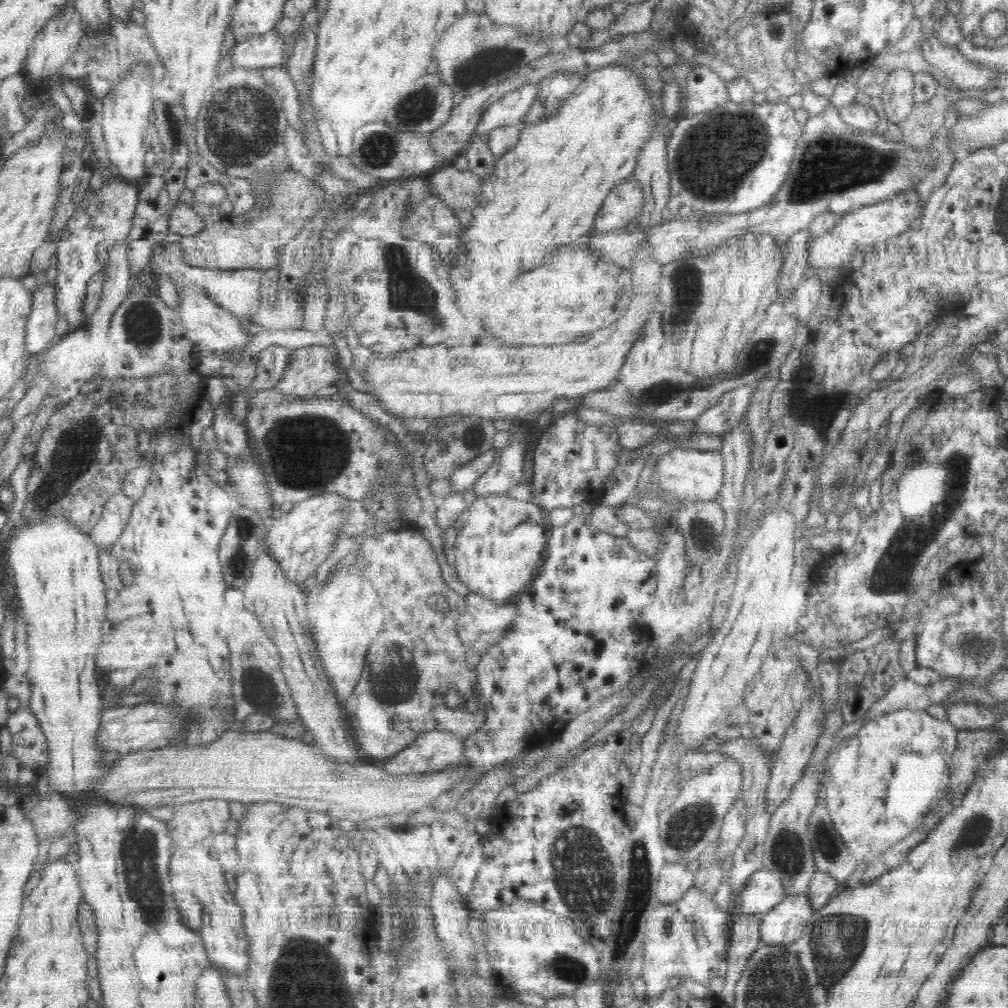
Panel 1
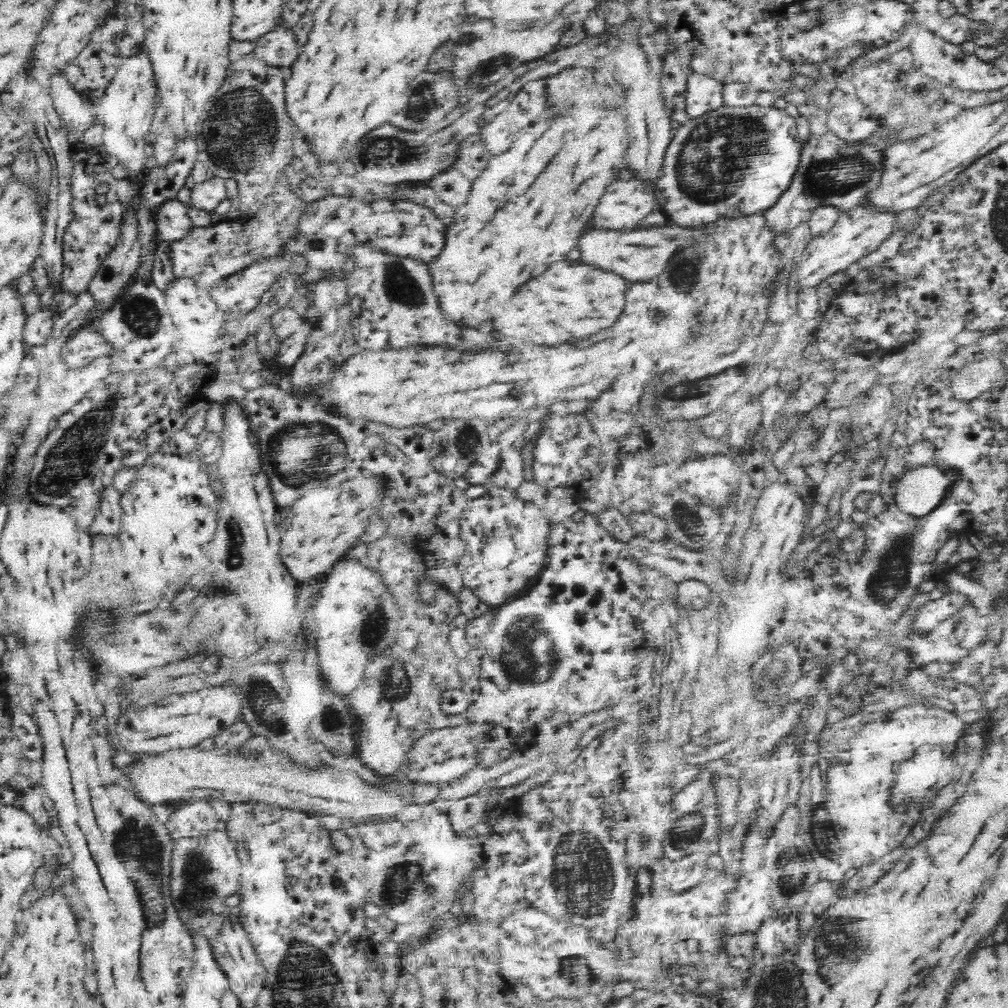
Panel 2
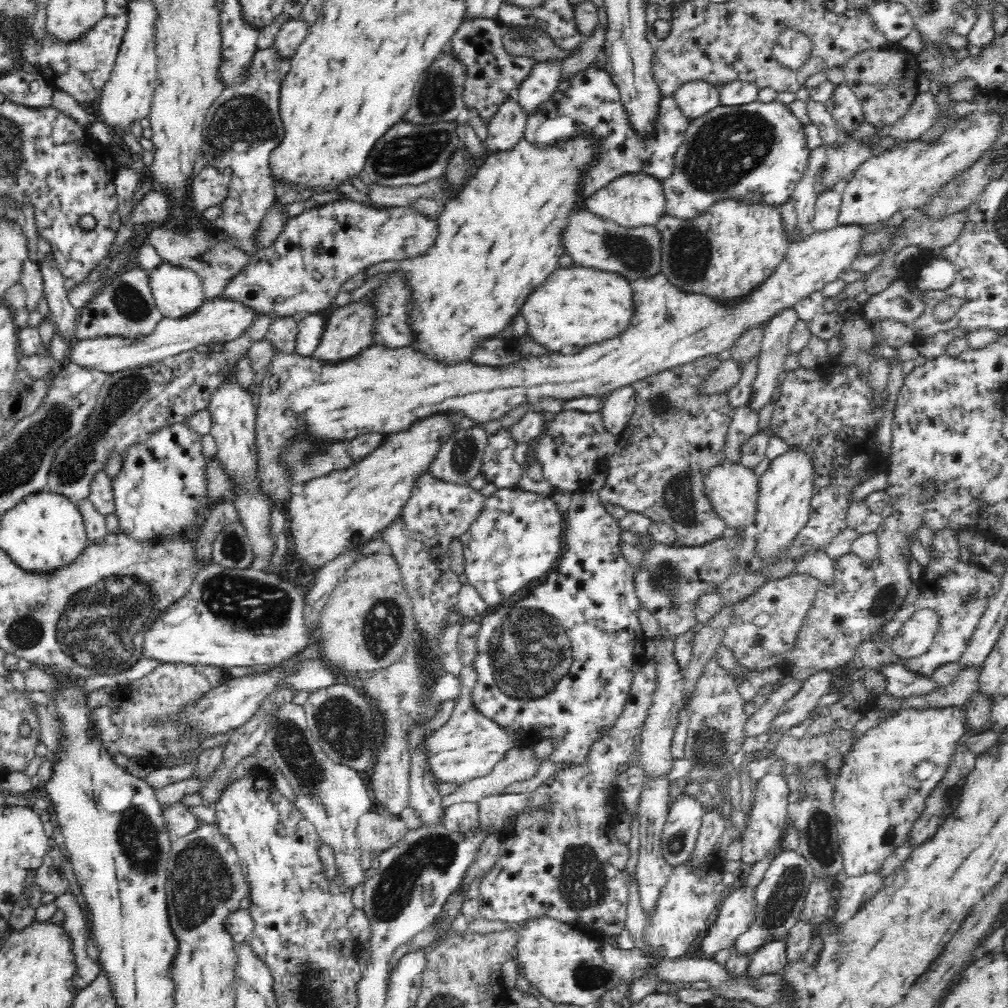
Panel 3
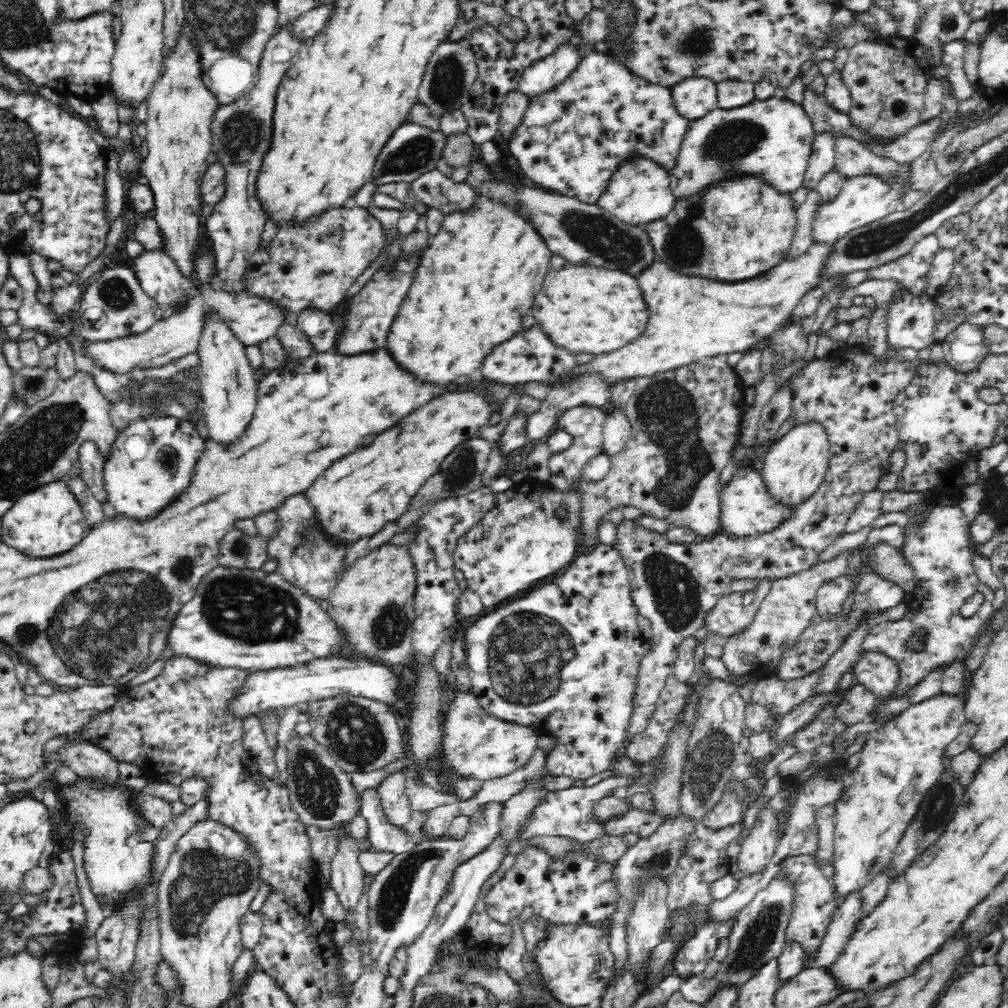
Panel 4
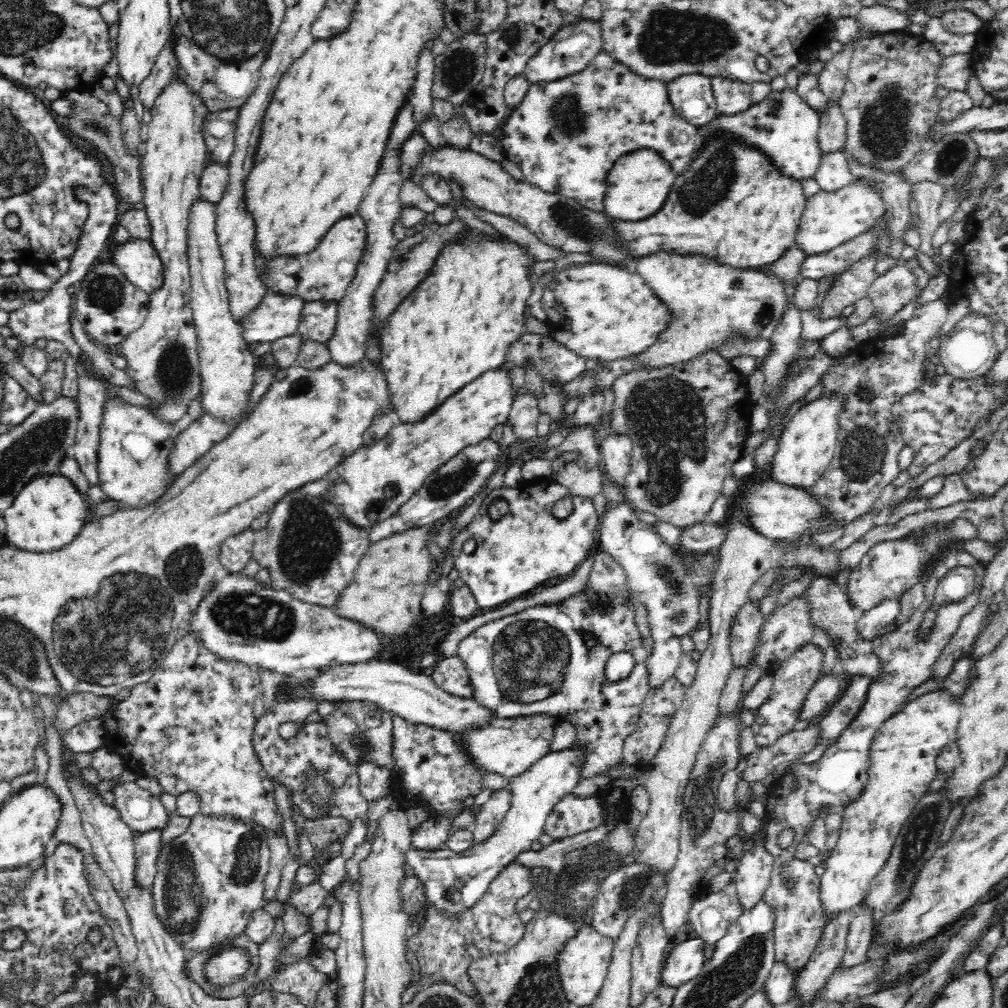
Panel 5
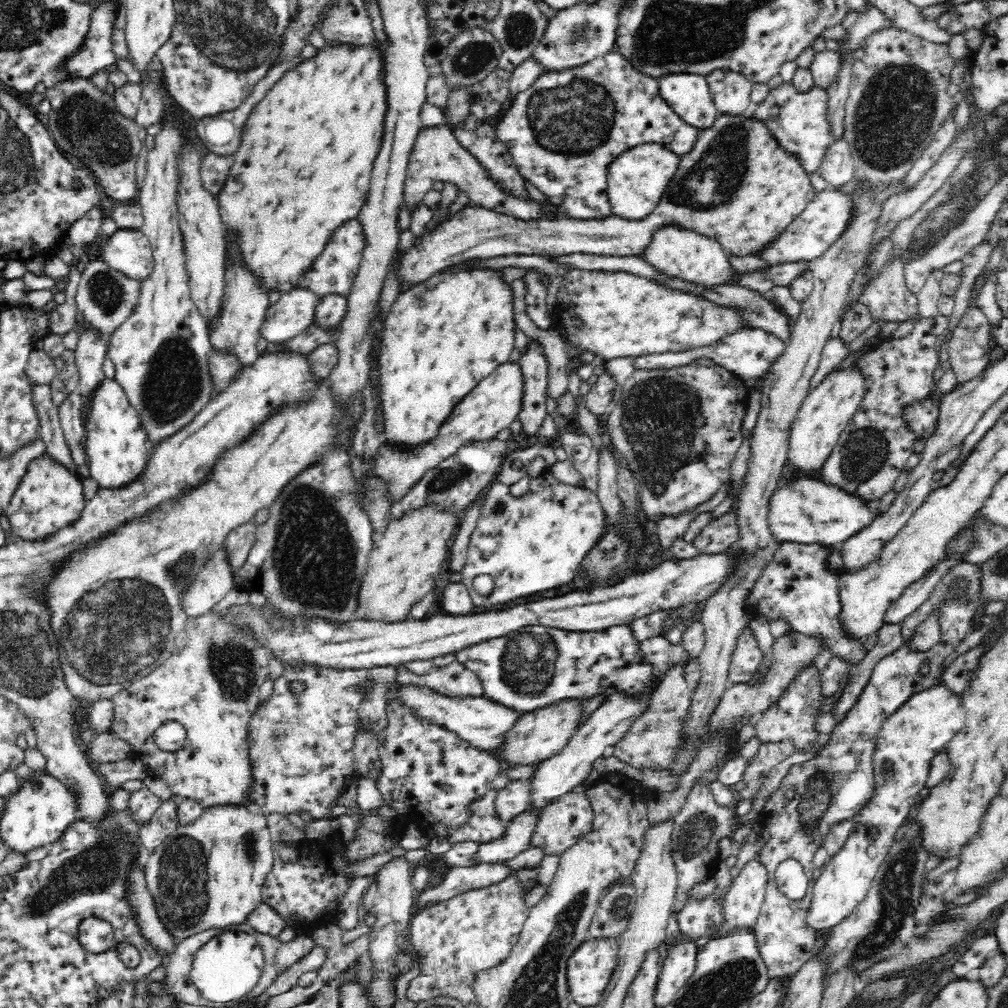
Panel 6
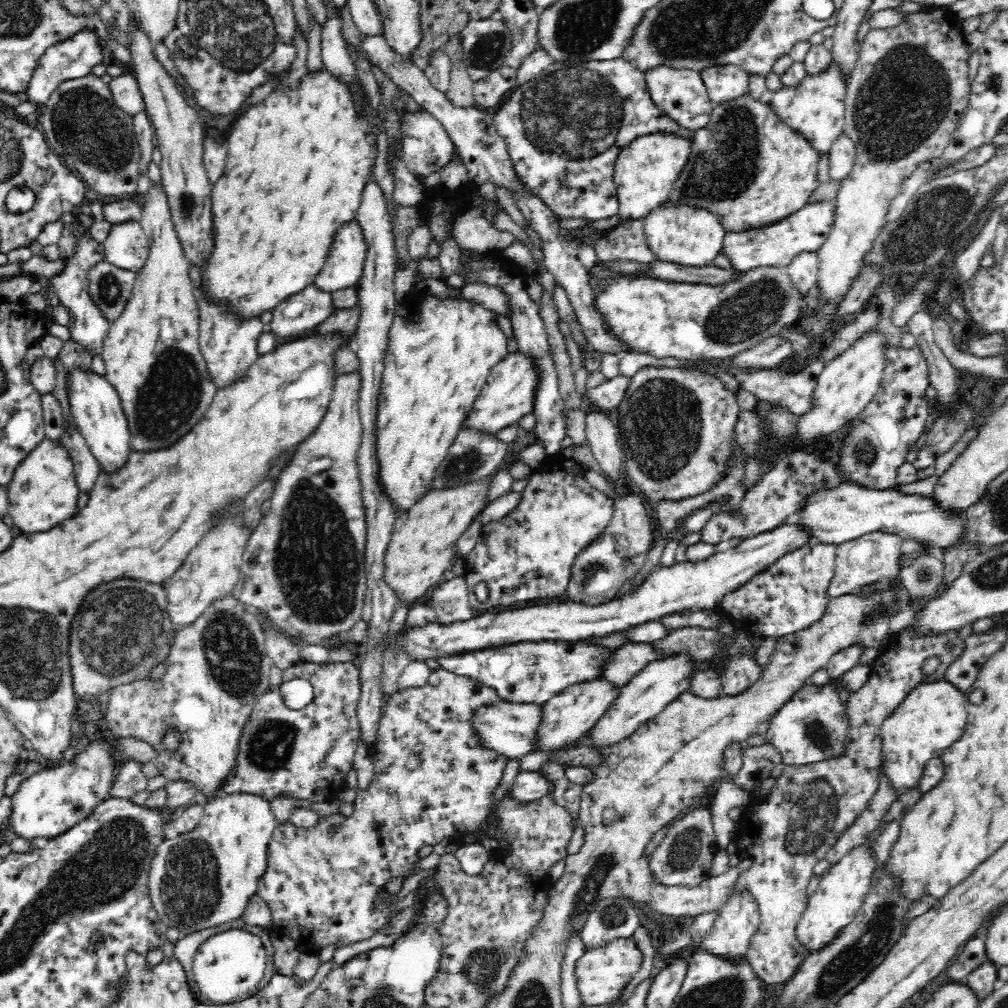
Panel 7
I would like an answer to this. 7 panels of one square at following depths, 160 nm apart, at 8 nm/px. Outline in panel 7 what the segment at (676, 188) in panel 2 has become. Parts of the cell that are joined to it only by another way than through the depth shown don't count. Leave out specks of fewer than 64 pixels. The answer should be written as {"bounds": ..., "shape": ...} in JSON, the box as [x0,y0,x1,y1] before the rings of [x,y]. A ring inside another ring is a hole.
{"bounds":[765,62,845,156],"shape":[[[832,62],[826,72],[816,76],[809,74],[798,86],[781,87],[775,92],[768,92],[765,102],[790,131],[806,139],[817,155],[822,156],[843,132],[845,86],[839,70]]]}

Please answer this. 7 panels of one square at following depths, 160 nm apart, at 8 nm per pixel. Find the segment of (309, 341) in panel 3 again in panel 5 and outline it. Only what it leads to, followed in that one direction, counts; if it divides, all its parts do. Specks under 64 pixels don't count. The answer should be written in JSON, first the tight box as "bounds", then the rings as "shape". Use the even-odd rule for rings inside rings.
{"bounds":[296,301,337,344],"shape":[[[316,301],[305,303],[300,313],[296,334],[316,343],[326,344],[334,336],[337,323],[337,303]]]}

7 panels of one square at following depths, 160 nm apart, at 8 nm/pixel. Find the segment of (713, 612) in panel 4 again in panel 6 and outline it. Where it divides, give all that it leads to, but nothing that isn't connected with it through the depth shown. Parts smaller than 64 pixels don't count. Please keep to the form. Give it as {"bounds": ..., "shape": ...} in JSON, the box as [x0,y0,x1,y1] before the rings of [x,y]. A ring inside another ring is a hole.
{"bounds":[729,626,763,685],"shape":[[[745,626],[738,635],[732,661],[729,666],[730,685],[753,683],[760,669],[763,654],[750,626]]]}

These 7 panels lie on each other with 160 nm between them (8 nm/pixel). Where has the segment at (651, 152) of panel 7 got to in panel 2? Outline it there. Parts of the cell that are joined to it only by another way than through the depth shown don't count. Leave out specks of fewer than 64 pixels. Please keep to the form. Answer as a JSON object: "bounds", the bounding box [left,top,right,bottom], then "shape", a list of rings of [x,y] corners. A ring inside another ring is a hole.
{"bounds":[592,177,653,231],"shape":[[[633,177],[620,178],[608,188],[592,228],[608,231],[639,227],[652,219],[653,202],[645,184]]]}

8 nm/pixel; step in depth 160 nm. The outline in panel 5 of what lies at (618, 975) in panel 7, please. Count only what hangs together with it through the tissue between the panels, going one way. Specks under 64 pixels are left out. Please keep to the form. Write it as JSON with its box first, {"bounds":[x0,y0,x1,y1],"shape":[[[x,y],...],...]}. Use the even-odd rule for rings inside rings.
{"bounds":[556,923,615,1006],"shape":[[[582,923],[571,937],[562,945],[556,955],[556,971],[565,999],[576,1006],[588,1006],[593,1003],[602,988],[611,961],[615,939],[609,939],[598,932],[591,924]]]}

